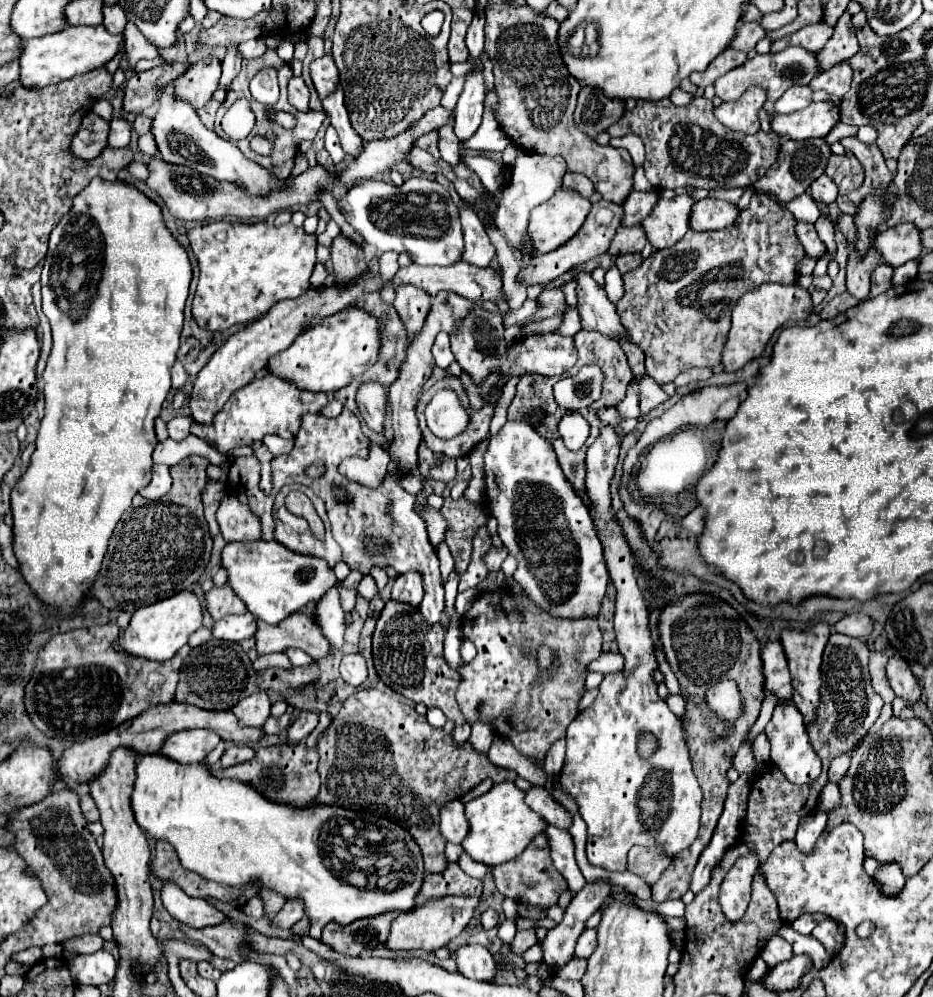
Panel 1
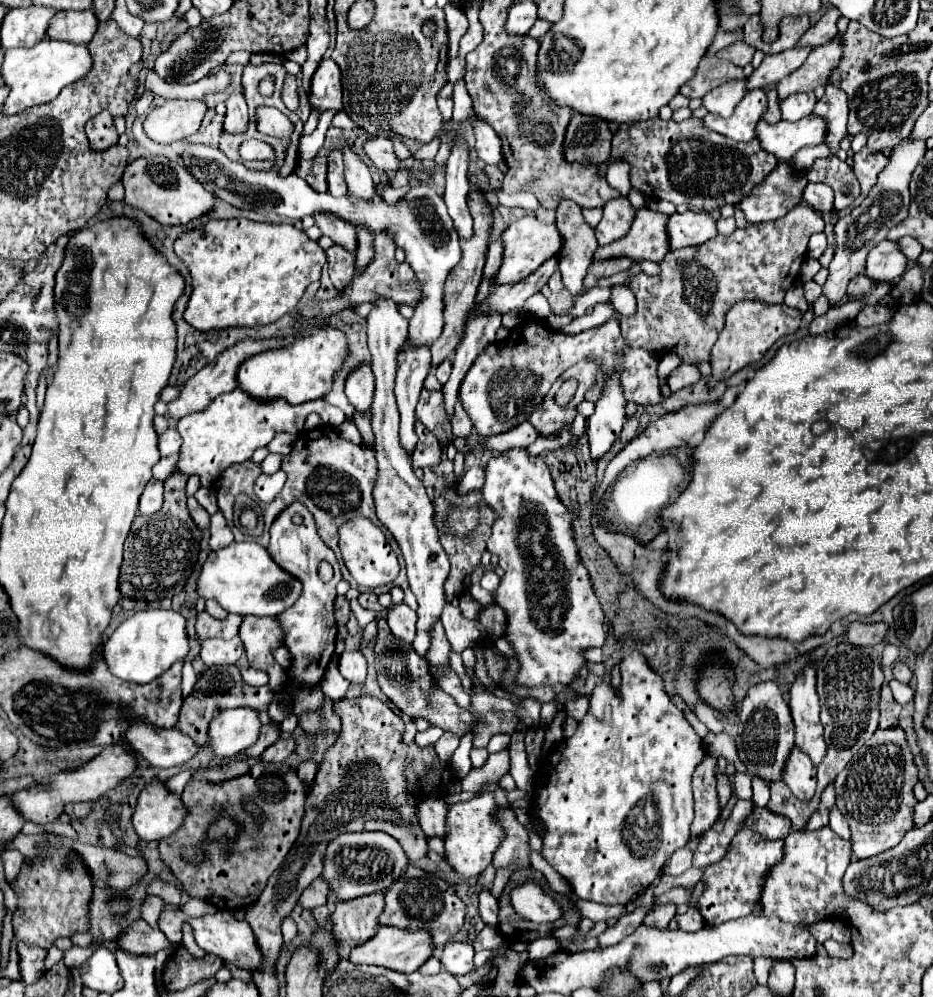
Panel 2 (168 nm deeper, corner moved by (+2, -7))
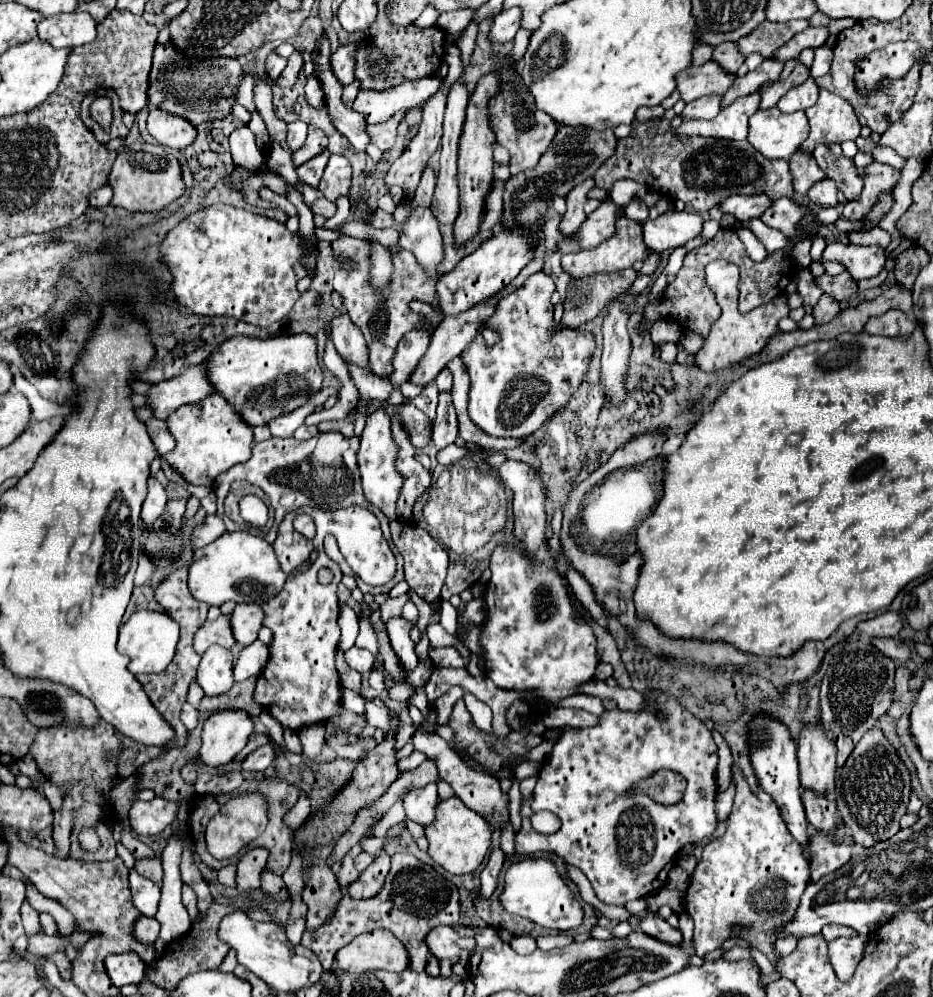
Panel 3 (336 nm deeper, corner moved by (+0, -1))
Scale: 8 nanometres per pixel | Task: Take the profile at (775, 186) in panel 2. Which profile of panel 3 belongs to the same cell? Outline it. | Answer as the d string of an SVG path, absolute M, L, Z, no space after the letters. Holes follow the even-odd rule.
M755 194L755 196L729 196L727 200L721 202L721 210L733 214L739 222L751 220L751 218L761 218L761 214L773 204L771 196Z

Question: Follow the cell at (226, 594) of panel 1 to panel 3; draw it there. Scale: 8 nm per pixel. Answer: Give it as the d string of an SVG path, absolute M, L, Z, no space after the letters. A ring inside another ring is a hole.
M231 614L219 616L215 622L205 622L195 632L195 650L203 654L211 644L219 644L223 648L231 648L235 644L233 632L231 632Z

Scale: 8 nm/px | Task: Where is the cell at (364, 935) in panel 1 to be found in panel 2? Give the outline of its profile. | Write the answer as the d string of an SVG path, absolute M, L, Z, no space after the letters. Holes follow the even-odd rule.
M373 892L347 902L337 902L335 912L331 914L333 934L337 934L341 942L347 940L351 946L367 942L379 926L377 918L383 906L383 892Z

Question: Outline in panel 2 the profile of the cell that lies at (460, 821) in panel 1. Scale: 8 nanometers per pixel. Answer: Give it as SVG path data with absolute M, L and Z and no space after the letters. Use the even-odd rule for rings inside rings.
M423 798L417 804L417 818L421 824L421 830L427 836L445 836L445 812L447 804L441 798Z

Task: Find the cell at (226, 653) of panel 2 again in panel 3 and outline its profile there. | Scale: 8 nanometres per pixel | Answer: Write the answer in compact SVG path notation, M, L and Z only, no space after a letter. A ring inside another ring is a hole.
M219 644L207 648L197 670L197 682L207 696L219 696L233 686L233 652L219 648Z

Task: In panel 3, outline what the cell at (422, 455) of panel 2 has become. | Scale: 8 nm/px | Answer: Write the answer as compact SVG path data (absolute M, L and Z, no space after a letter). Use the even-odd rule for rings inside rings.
M413 404L389 408L389 414L395 412L395 410L403 418L405 430L409 432L409 438L411 438L413 446L415 448L425 448L429 444L429 440L431 440L431 420L419 408L415 408Z

